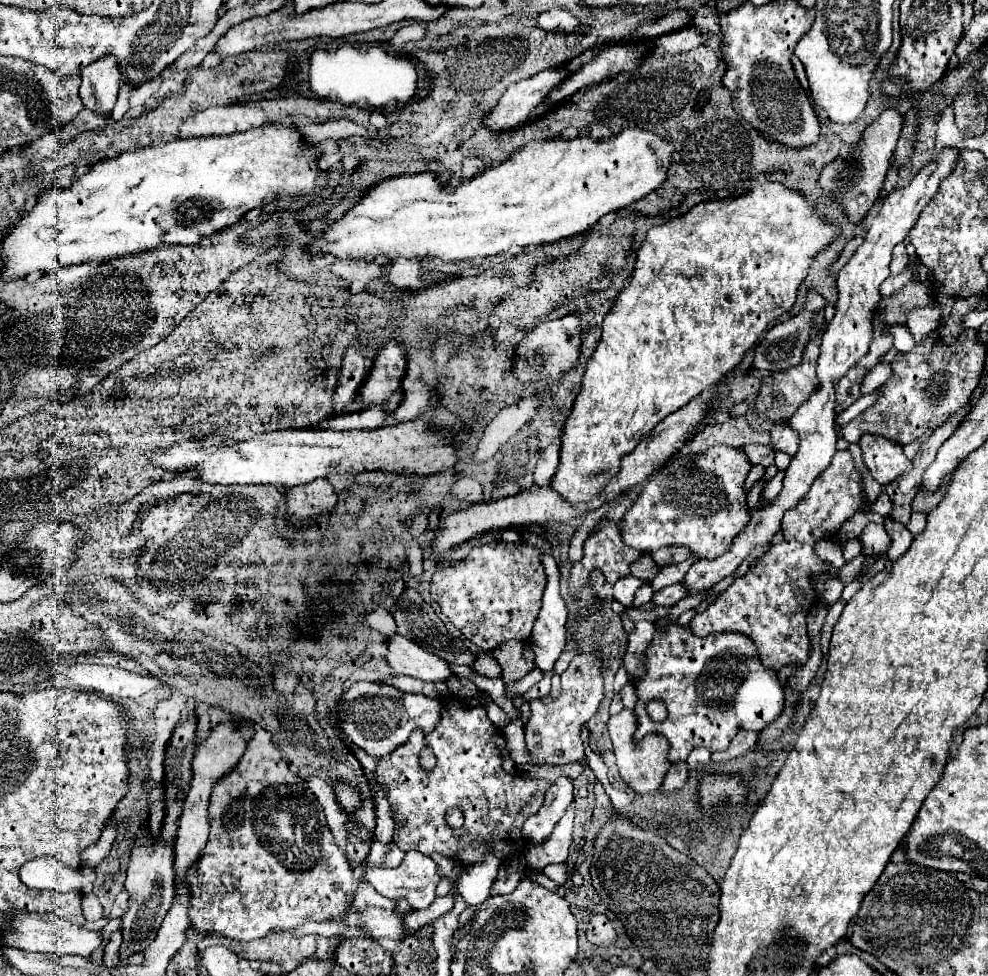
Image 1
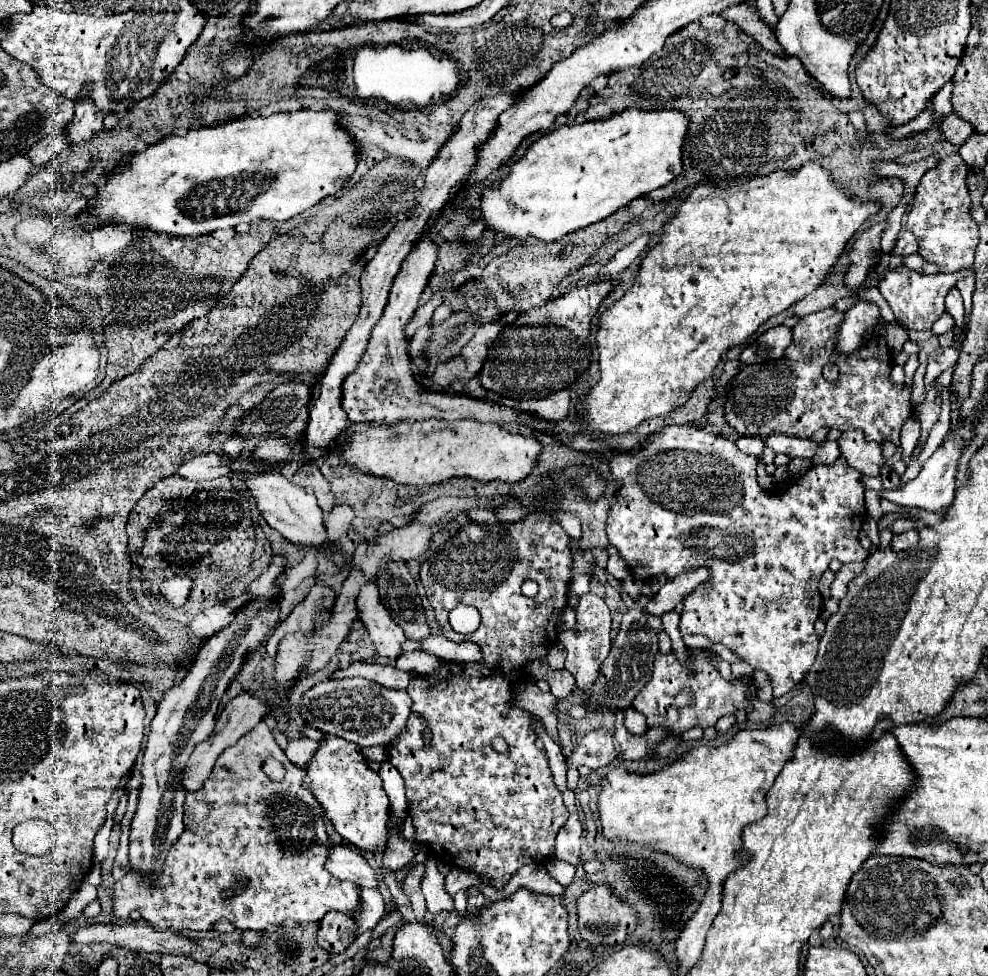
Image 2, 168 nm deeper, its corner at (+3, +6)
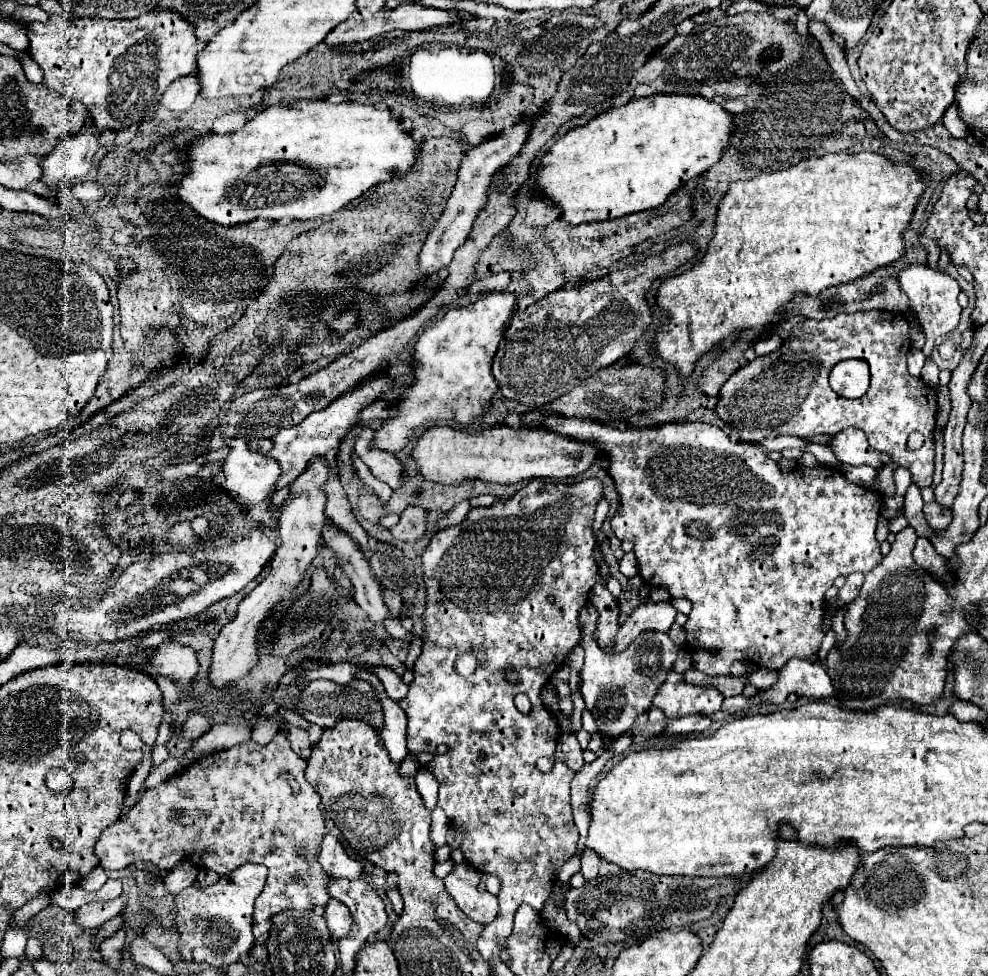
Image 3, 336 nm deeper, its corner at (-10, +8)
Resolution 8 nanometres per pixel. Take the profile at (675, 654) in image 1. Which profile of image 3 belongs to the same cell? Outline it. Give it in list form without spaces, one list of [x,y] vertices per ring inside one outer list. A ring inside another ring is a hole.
[[[670,670],[664,686],[656,692],[652,706],[660,708],[666,718],[682,718],[688,714],[714,714],[722,706],[722,692],[716,686],[696,686],[684,680],[684,674]]]

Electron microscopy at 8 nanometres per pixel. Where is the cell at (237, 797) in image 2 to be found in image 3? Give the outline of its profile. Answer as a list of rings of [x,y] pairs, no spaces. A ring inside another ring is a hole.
[[[280,732],[266,746],[260,746],[252,740],[242,742],[238,746],[226,748],[222,752],[214,752],[210,756],[200,758],[190,764],[190,770],[168,778],[166,782],[150,788],[142,794],[136,806],[128,812],[124,820],[118,820],[110,828],[106,828],[96,842],[96,856],[104,870],[124,869],[134,862],[154,864],[160,874],[170,874],[178,864],[188,860],[190,864],[198,864],[206,870],[214,870],[218,876],[236,870],[246,862],[260,862],[268,868],[266,886],[255,905],[254,922],[266,922],[274,914],[284,910],[314,910],[316,906],[326,908],[332,896],[328,894],[328,874],[320,870],[320,862],[316,854],[320,854],[320,838],[326,834],[324,826],[324,810],[320,806],[320,794],[308,784],[304,778],[306,760],[292,752],[288,738]],[[280,770],[288,770],[298,780],[298,794],[278,776]],[[182,810],[182,820],[172,820],[172,814]]]

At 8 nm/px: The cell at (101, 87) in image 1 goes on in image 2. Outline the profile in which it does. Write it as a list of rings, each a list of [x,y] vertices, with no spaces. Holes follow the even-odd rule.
[[[79,100],[75,106],[75,118],[67,124],[67,142],[69,146],[91,140],[97,132],[103,130],[103,112],[91,104],[91,100]]]

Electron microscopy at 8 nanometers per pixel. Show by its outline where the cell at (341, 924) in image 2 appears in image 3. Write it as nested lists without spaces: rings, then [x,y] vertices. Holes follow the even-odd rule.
[[[336,900],[328,902],[328,906],[324,910],[324,918],[330,928],[330,934],[336,940],[344,938],[344,934],[348,934],[348,930],[352,928],[352,916],[348,914],[348,908],[342,902],[336,902]]]

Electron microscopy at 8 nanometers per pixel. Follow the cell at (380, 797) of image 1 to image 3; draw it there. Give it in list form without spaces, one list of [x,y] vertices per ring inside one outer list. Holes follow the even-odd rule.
[[[360,672],[356,676],[362,680],[368,680],[378,690],[378,698],[382,700],[382,706],[384,706],[384,728],[382,728],[380,736],[384,740],[384,746],[386,746],[391,760],[396,763],[401,762],[408,754],[404,710],[398,706],[398,702],[394,702],[392,698],[386,696],[386,692],[384,692],[384,688],[376,676],[366,674],[366,672]]]

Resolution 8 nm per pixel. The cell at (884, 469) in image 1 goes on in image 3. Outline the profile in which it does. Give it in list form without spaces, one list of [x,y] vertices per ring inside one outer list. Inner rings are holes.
[[[856,428],[842,430],[840,434],[834,436],[830,446],[832,446],[836,458],[842,460],[844,464],[850,464],[850,466],[868,464],[874,468],[882,468],[880,454],[868,446],[862,430],[856,430]]]

